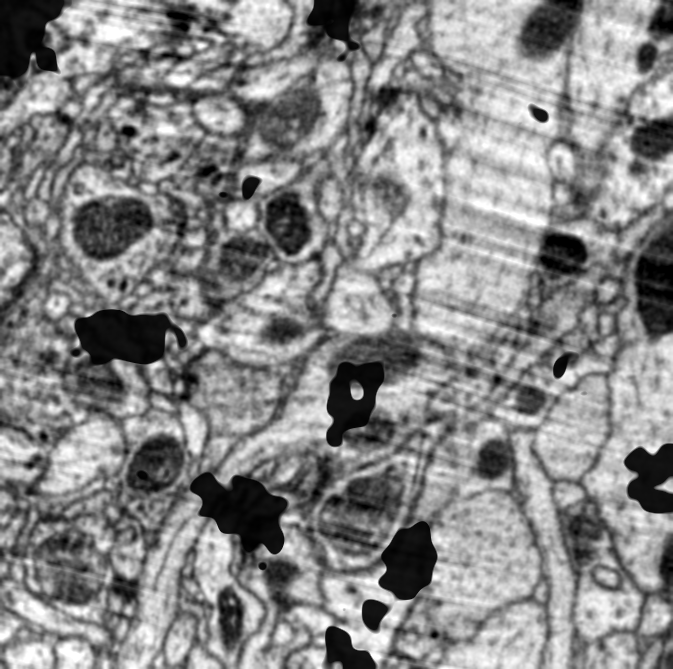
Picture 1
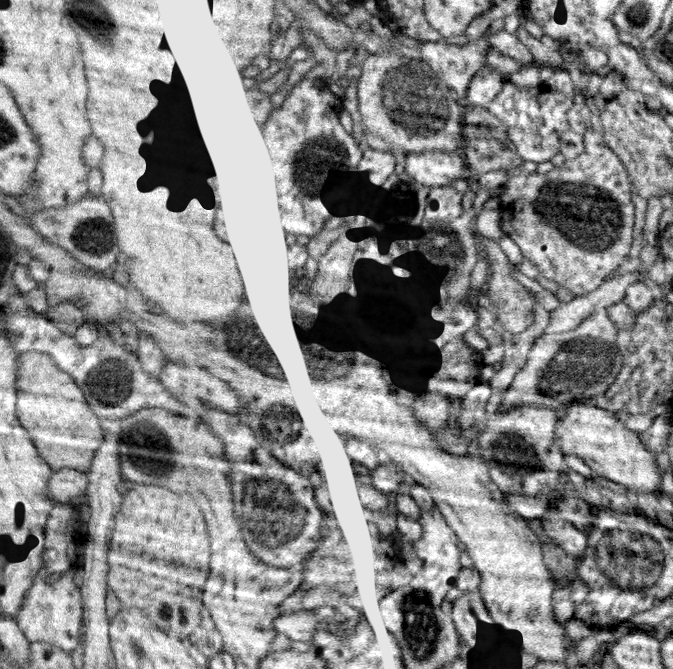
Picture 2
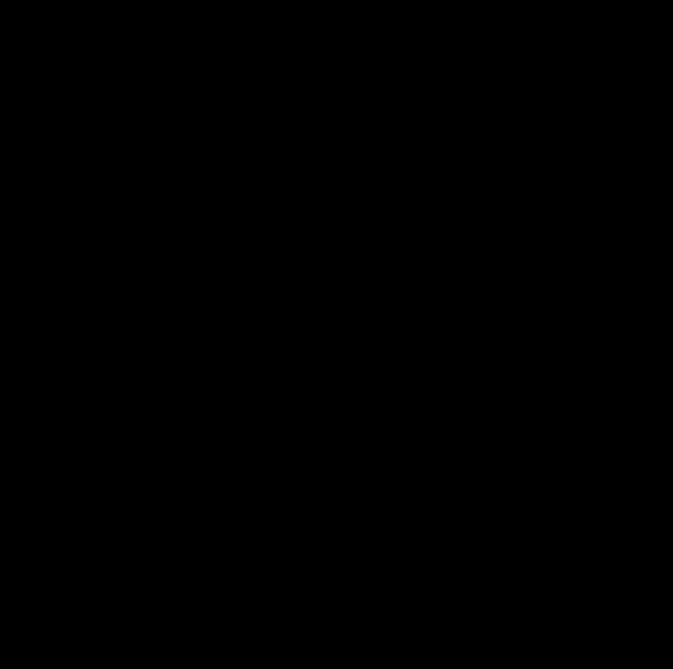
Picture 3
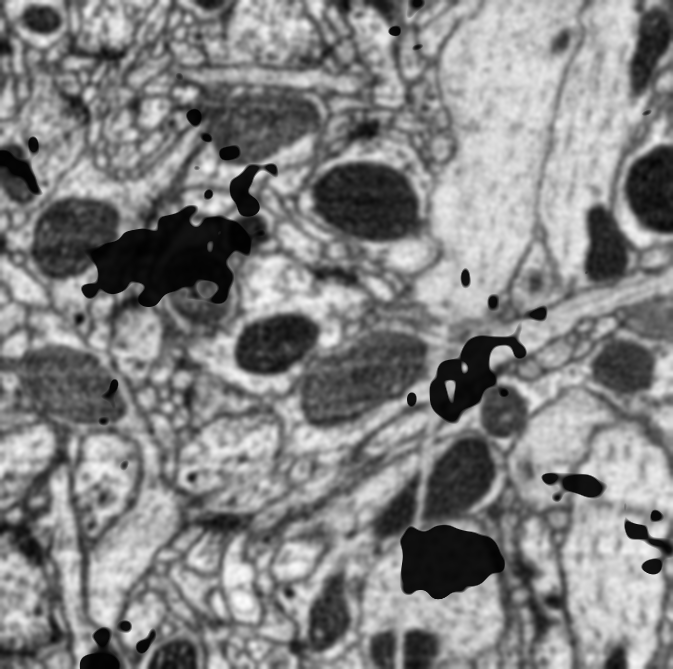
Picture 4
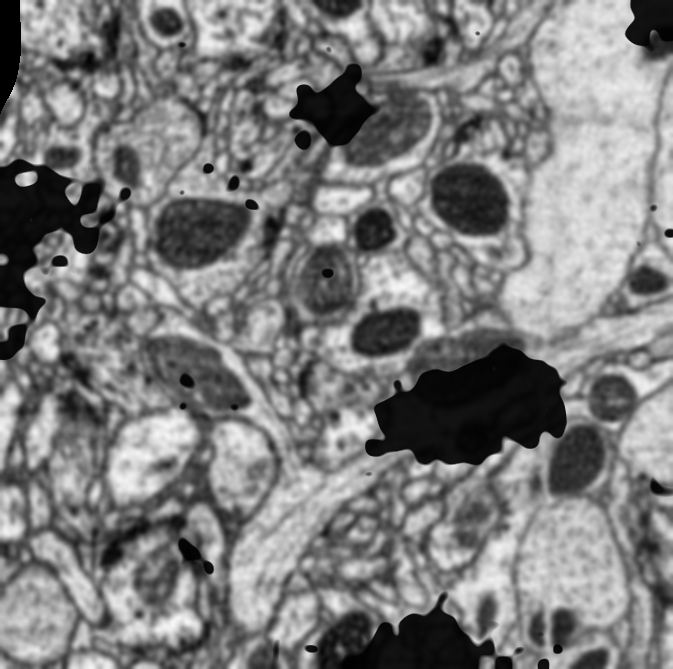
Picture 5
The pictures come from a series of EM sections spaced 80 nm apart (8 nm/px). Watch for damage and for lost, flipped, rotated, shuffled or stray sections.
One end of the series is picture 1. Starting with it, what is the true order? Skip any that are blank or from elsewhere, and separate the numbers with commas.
1, 2, 5, 4

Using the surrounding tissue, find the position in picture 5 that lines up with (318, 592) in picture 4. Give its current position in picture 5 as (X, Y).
(479, 576)

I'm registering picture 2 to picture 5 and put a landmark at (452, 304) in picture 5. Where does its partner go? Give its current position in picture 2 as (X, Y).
(320, 279)

